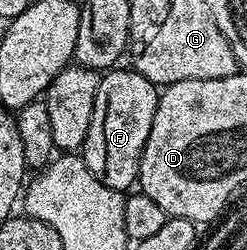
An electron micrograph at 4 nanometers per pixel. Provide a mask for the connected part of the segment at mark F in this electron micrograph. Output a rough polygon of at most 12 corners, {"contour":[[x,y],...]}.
{"contour":[[103,75],[82,147],[106,188],[137,185],[158,87]]}

